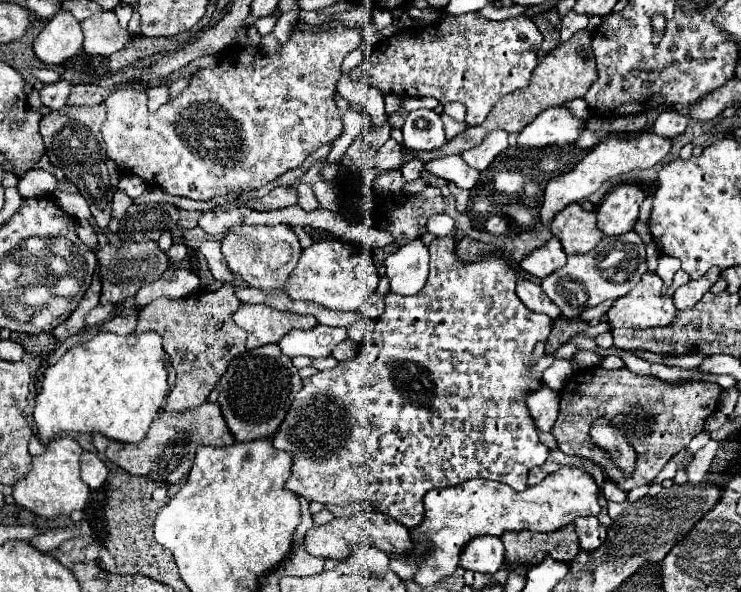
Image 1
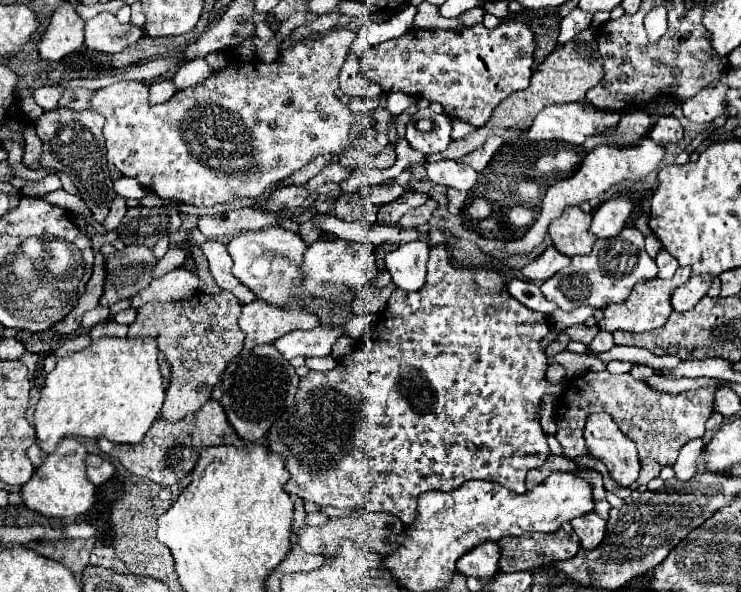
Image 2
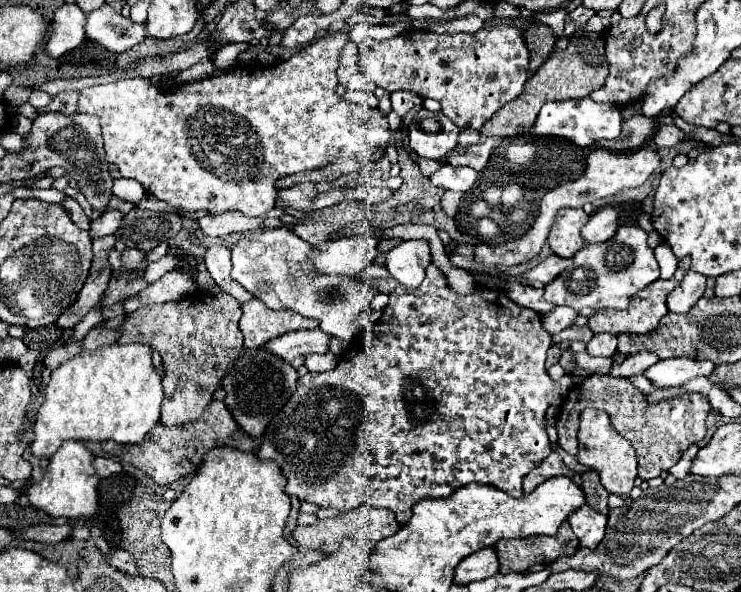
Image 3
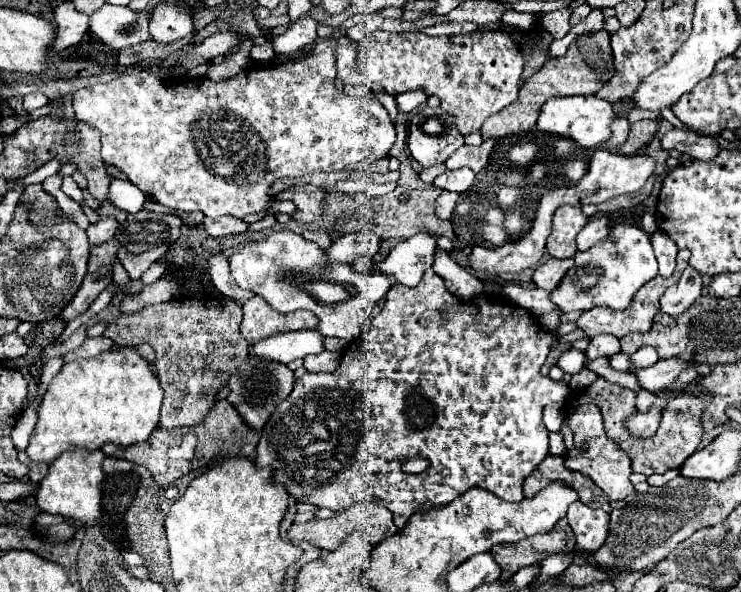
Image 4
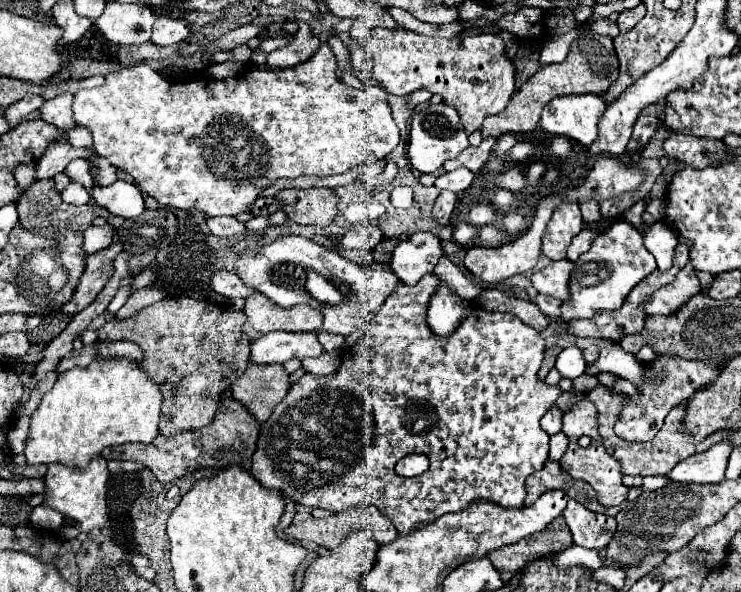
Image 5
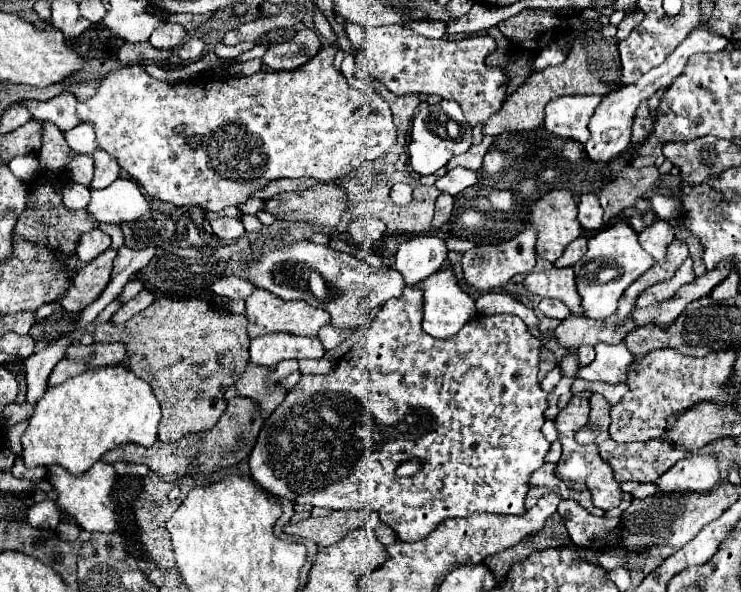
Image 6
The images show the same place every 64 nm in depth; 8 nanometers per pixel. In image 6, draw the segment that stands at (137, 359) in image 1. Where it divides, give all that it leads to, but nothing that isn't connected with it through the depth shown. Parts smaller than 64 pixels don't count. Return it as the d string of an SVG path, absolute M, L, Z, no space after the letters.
M118 364L90 368L46 390L22 434L22 460L26 468L58 464L70 474L80 476L120 444L132 442L150 448L156 442L160 418L158 400L142 378L136 378Z

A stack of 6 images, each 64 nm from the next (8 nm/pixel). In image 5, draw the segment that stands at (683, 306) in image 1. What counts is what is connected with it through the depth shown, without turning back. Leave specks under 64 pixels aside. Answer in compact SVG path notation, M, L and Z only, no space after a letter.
M688 262L676 274L674 282L670 282L668 286L662 286L650 296L650 300L644 304L644 310L648 314L674 314L684 302L688 302L692 296L700 292L696 290L696 286L700 286L700 280L696 278L694 266Z

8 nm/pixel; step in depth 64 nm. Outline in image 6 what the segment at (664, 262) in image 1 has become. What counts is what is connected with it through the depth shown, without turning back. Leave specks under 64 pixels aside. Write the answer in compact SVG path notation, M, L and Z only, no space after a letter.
M654 220L642 232L638 232L640 246L654 256L654 260L664 262L664 250L674 240L674 228L666 220Z

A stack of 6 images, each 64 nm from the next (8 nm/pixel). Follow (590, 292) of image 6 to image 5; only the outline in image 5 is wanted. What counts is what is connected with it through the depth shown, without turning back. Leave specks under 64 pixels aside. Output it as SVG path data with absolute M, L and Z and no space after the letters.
M616 222L604 232L600 232L592 248L584 252L572 270L572 282L570 282L570 294L572 298L568 302L562 302L562 320L574 320L574 318L592 318L592 314L606 310L618 310L632 286L636 286L642 278L646 278L652 270L656 270L656 260L642 244L642 234L628 222Z

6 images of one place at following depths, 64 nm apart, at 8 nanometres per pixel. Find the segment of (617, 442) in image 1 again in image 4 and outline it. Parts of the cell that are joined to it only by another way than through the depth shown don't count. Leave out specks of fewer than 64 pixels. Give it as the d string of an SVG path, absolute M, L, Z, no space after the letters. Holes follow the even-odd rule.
M592 403L582 404L567 419L574 434L574 447L564 454L564 466L568 470L580 472L582 476L588 476L610 502L628 498L634 492L634 486L628 480L632 466L628 462L628 456L620 454L620 450L616 450L616 446L612 446L612 440L606 436L602 413L598 407ZM584 442L588 444L586 448L582 446Z

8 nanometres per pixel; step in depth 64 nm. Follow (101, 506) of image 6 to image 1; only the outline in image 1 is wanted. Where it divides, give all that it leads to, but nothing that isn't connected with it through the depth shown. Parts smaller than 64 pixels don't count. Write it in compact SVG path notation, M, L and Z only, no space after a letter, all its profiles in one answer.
M70 436L52 440L48 444L46 452L32 460L32 470L30 470L28 478L14 484L12 496L14 496L16 504L20 504L26 510L44 518L54 518L60 514L70 516L74 510L84 510L84 506L90 498L90 488L80 478L80 454L82 454L80 444Z

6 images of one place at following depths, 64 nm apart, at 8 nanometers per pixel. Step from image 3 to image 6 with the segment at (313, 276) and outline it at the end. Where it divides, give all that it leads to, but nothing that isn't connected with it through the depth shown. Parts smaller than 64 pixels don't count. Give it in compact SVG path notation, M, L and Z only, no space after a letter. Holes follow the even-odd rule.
M308 240L292 242L284 248L270 250L268 254L260 256L254 262L248 262L244 276L258 288L264 288L278 298L284 300L304 300L316 308L322 308L330 312L332 320L330 324L338 328L358 328L360 324L368 322L368 312L380 304L384 304L390 298L400 298L402 290L408 288L408 284L402 280L396 268L374 268L366 264L364 260L350 256L346 252L338 252L330 246L322 244L312 244ZM310 272L318 272L324 282L328 284L330 298L328 300L318 300L308 288L308 278Z

